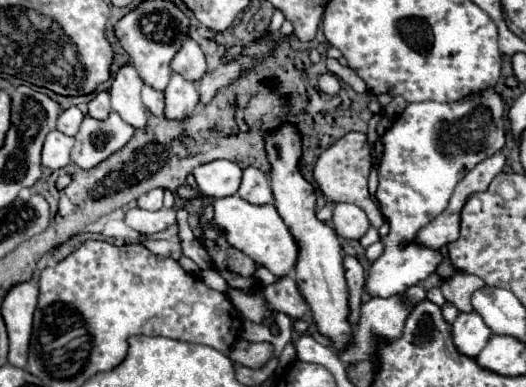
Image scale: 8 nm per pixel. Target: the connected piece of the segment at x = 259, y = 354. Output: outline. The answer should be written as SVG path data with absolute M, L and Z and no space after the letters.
M238 340L232 350L230 350L230 360L248 368L262 368L270 356L272 356L274 348L268 342L248 342L248 340Z

